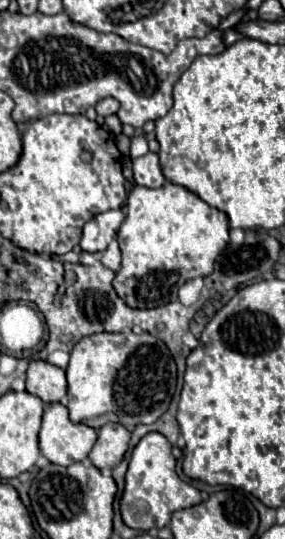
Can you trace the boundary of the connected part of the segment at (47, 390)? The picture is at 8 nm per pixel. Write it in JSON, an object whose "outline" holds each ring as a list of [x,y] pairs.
{"outline":[[[43,359],[31,361],[27,369],[27,391],[37,395],[43,403],[61,401],[67,395],[65,371]]]}

